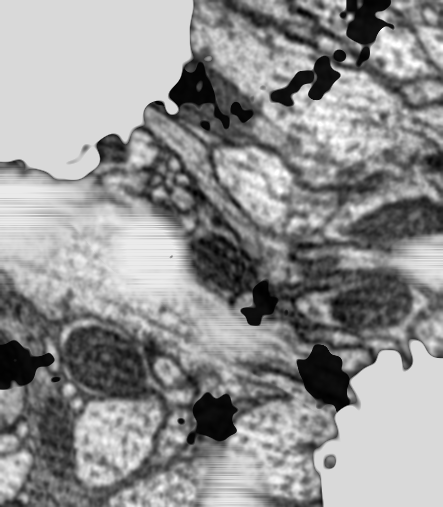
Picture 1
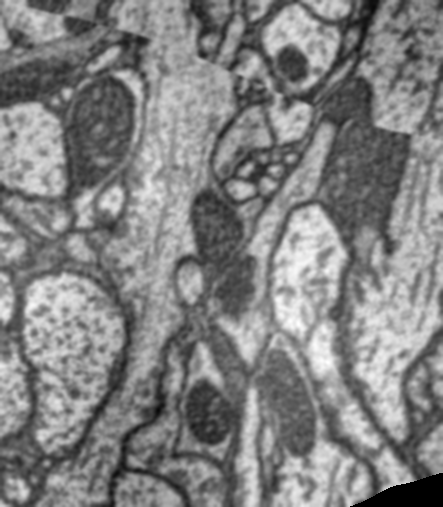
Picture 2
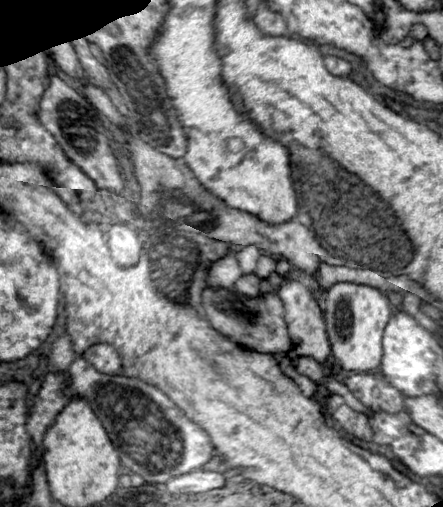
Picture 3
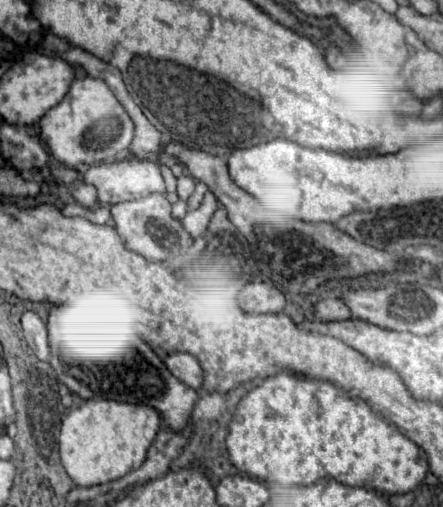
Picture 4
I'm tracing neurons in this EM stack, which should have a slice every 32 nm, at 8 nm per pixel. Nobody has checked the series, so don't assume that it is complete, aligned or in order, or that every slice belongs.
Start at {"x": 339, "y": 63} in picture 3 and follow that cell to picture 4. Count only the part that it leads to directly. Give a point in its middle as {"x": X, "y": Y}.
{"x": 338, "y": 61}

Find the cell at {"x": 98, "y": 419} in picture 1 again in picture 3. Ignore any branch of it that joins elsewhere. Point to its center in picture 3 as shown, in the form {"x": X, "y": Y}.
{"x": 81, "y": 462}

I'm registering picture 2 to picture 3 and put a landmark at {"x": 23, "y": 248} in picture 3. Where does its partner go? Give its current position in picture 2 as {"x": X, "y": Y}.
{"x": 109, "y": 349}

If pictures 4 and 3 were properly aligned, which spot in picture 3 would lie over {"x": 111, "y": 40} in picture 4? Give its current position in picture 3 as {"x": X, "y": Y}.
{"x": 438, "y": 267}

